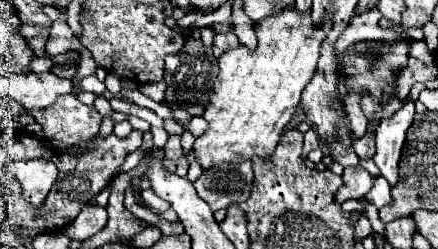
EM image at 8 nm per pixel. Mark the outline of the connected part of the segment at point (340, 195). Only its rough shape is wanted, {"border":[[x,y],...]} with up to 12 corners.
{"border":[[361,166],[345,168],[337,200],[363,198],[375,178]]}

